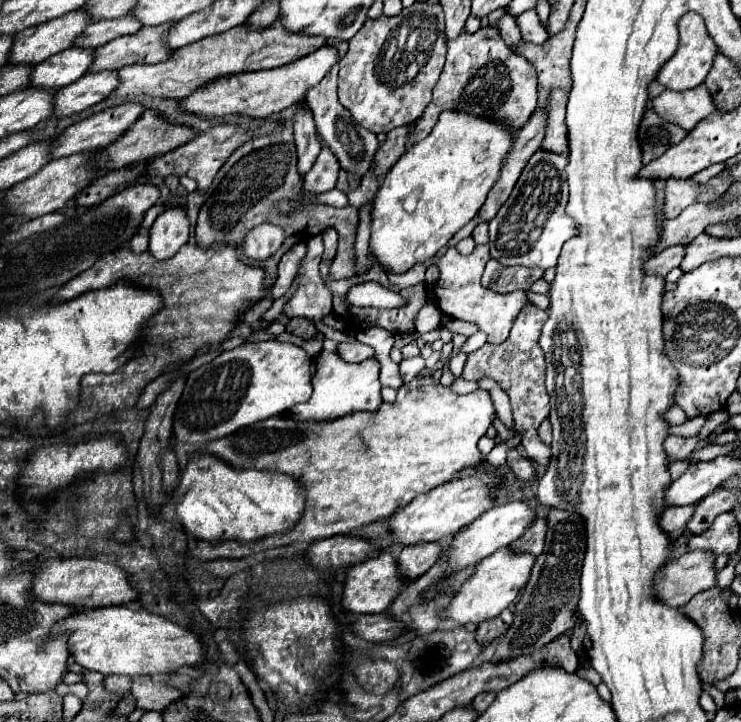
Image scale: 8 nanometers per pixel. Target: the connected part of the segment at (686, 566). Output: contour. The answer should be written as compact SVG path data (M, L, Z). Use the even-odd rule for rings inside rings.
M693 550L671 560L655 578L657 596L669 606L685 606L697 592L717 584L715 560L713 550Z

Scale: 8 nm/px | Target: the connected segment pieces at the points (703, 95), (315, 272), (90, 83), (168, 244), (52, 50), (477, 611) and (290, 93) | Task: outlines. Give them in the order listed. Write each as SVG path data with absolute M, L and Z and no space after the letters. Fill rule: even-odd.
M705 84L685 92L665 90L661 96L653 98L651 104L663 120L679 124L685 130L691 130L697 122L715 110L713 96Z
M323 234L311 236L307 240L307 246L307 256L299 268L299 272L303 274L299 290L291 296L283 314L321 320L323 316L331 314L331 292L319 276L319 262L323 256Z
M101 70L101 72L87 72L77 82L63 86L57 92L55 100L55 116L71 116L75 112L87 110L89 106L105 100L113 94L113 90L119 86L119 74L117 70Z
M181 206L165 208L151 226L149 252L155 258L165 260L177 254L177 250L189 240L189 216Z
M75 10L71 14L63 14L63 18L55 18L51 22L43 22L43 26L31 26L31 30L23 30L23 34L15 34L13 50L9 62L15 64L39 64L51 58L57 52L63 52L73 46L75 38L93 22L93 16L85 10Z
M507 546L507 548L491 554L491 558L485 558L483 562L479 562L475 574L463 584L463 588L451 600L451 604L445 612L447 620L451 620L455 624L467 624L467 622L477 624L487 618L499 616L499 612L509 608L519 598L521 590L527 586L535 560L537 558L533 554L519 552L519 550L513 550L511 546Z
M327 44L317 48L315 52L285 64L281 68L271 70L259 70L259 72L243 72L235 76L223 76L217 80L211 80L211 84L201 86L195 90L189 98L183 98L183 110L201 114L207 118L213 116L227 116L227 114L245 114L251 118L269 118L271 114L277 114L293 104L299 104L305 100L307 90L321 82L321 78L339 62L339 52L335 46Z

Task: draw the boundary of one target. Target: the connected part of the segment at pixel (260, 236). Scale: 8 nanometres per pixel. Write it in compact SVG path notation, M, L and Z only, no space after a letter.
M261 224L247 234L243 248L251 260L265 260L281 246L283 240L285 234L281 228L273 224Z

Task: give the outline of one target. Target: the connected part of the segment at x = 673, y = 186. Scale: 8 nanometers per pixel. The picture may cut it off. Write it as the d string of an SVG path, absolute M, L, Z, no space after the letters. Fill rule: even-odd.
M667 178L665 186L665 218L677 218L683 208L697 200L703 184L693 178Z

